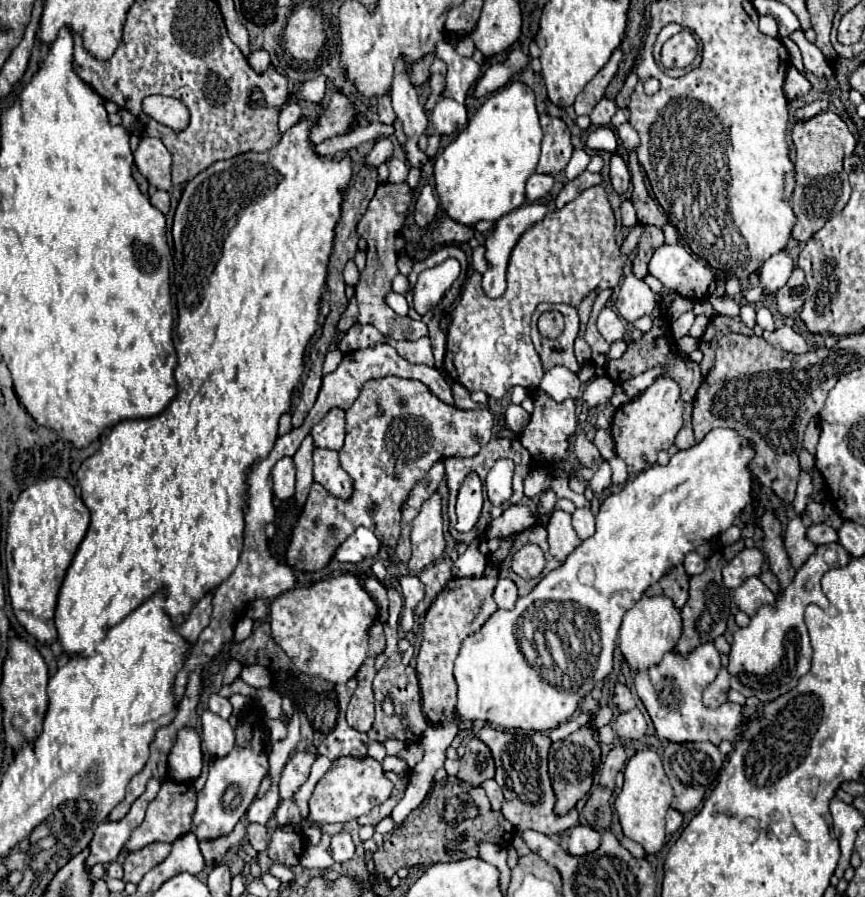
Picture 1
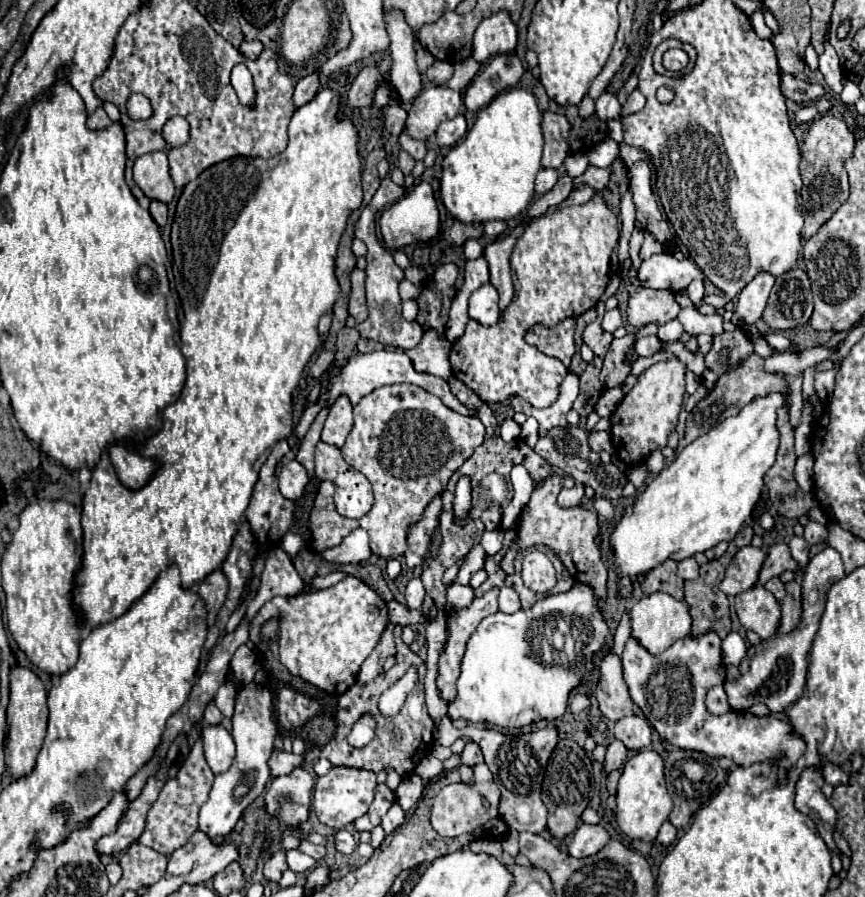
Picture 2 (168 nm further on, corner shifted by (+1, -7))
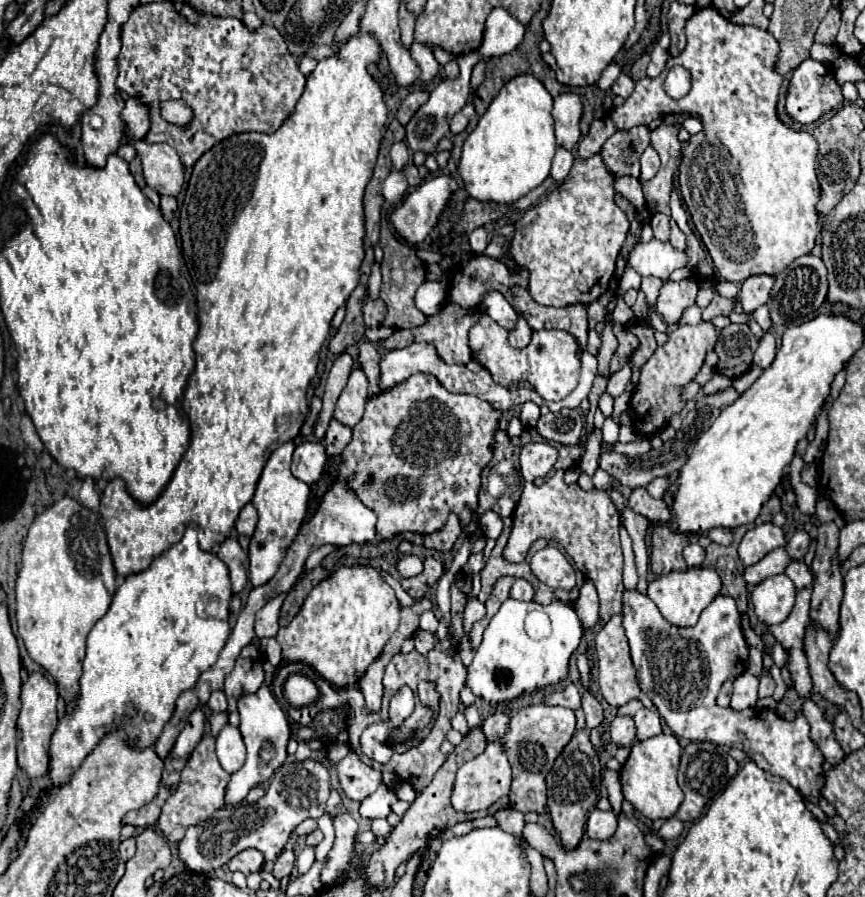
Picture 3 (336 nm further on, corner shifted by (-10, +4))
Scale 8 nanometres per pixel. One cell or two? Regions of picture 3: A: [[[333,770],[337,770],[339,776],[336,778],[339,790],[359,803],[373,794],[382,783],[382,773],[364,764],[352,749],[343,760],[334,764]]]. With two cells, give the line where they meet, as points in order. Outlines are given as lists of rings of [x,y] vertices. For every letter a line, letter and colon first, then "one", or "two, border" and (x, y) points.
A: one

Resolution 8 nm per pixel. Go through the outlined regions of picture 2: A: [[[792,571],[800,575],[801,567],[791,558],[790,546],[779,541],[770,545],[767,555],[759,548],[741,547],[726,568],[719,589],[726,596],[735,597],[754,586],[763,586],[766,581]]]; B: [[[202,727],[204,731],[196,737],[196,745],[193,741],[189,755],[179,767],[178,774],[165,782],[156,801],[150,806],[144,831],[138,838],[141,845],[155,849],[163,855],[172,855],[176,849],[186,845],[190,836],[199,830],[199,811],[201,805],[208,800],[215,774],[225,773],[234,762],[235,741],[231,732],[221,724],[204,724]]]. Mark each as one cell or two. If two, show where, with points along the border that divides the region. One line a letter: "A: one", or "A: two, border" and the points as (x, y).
A: two, border (767, 555), (757, 576), (756, 582), (758, 584)
B: two, border (199, 735), (202, 743), (203, 757), (207, 765), (215, 773)

